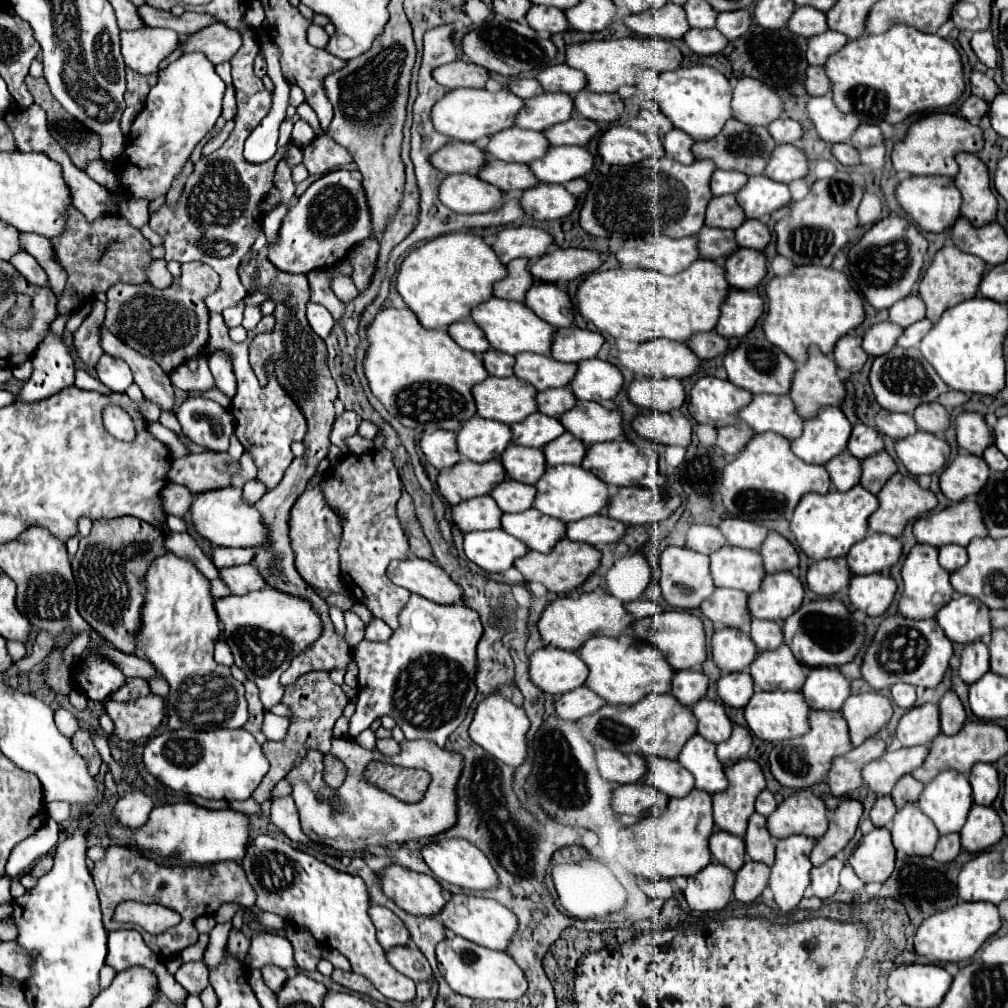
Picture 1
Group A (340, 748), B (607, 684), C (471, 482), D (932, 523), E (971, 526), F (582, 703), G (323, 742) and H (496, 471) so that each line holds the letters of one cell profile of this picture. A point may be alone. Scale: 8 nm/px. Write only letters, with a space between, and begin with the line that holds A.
A
B
C H
D E
F
G

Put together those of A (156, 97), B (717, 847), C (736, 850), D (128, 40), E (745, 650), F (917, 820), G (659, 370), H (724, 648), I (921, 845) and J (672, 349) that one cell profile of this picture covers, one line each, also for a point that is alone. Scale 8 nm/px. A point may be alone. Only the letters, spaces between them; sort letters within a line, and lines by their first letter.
A
B C
D
E H
F I
G J

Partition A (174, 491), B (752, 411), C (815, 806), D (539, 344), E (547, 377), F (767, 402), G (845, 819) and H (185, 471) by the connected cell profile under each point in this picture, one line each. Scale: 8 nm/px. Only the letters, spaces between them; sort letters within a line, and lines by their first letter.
A
B F
C
D
E
G
H

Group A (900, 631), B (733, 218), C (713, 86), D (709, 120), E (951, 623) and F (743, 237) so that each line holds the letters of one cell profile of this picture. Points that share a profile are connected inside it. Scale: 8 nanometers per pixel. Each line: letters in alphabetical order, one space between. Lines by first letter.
A
B
C D
E
F

